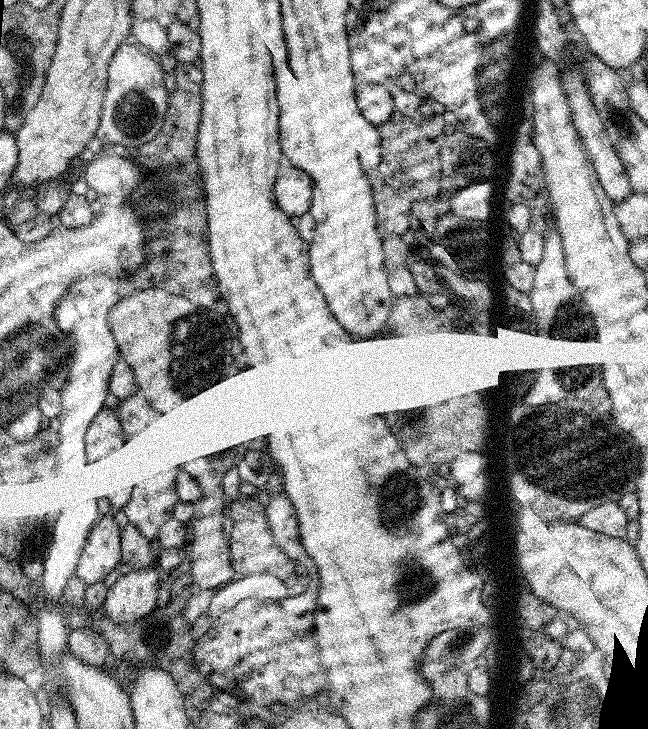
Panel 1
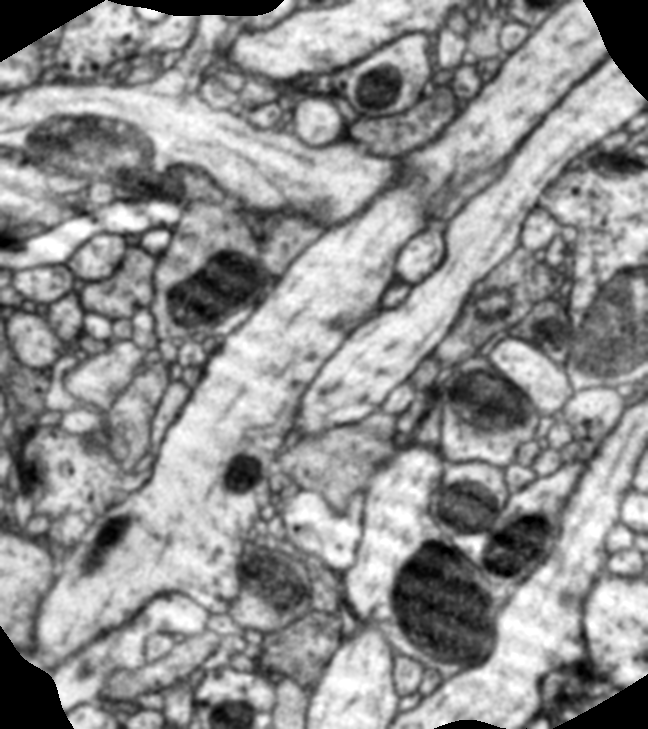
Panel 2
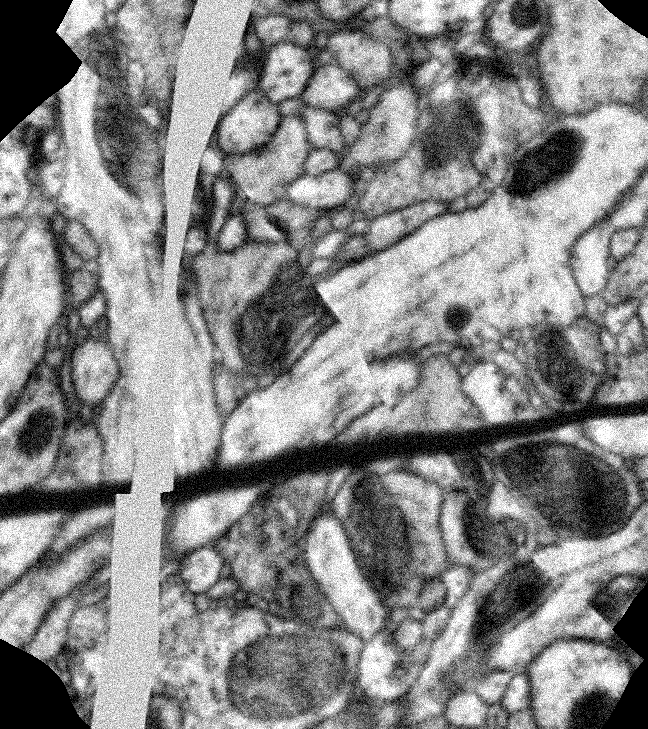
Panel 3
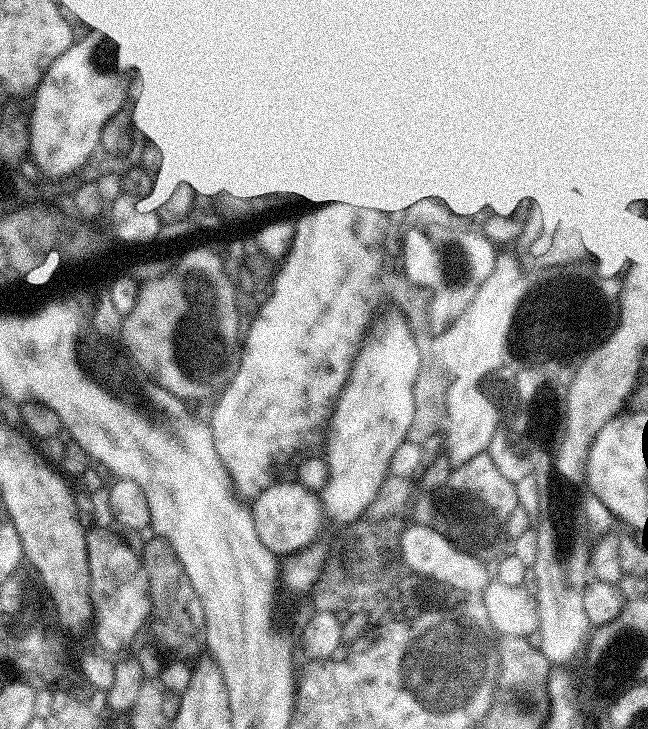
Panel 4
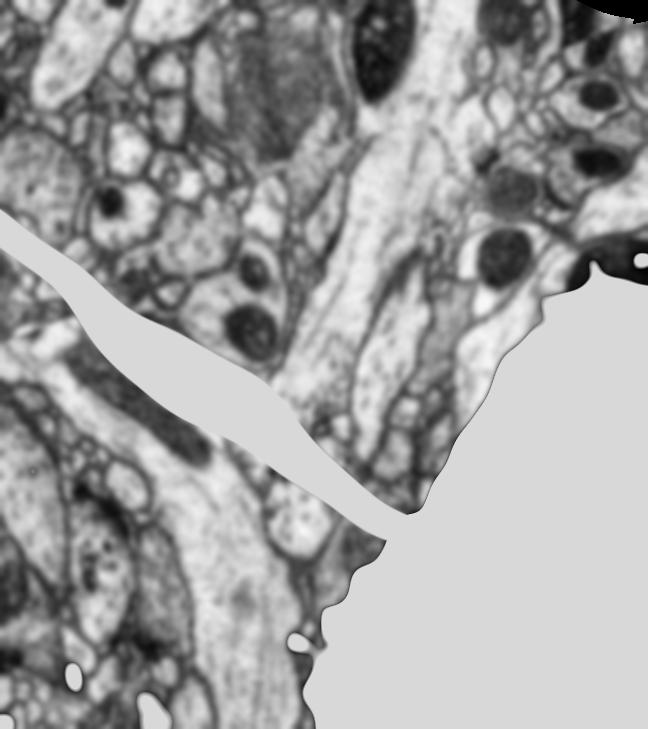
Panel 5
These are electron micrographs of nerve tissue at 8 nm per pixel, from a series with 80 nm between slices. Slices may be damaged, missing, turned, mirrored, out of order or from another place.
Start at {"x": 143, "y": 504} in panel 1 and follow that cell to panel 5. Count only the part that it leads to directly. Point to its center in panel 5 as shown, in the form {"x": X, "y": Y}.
{"x": 201, "y": 247}

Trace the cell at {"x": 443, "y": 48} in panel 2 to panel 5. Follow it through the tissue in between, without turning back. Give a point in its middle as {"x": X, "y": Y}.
{"x": 110, "y": 677}

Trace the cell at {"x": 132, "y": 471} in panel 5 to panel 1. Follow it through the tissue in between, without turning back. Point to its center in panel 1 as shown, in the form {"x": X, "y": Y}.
{"x": 111, "y": 174}

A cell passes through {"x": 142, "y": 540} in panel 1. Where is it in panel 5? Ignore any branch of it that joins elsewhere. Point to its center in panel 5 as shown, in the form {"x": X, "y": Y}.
{"x": 168, "y": 115}

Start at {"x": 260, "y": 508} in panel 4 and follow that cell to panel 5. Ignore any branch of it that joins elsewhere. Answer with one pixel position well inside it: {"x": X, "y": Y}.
{"x": 303, "y": 511}

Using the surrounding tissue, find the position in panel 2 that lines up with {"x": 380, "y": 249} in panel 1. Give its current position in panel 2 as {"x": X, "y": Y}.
{"x": 414, "y": 368}

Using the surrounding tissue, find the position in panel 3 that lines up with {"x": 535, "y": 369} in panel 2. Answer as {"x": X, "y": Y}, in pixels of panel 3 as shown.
{"x": 342, "y": 587}

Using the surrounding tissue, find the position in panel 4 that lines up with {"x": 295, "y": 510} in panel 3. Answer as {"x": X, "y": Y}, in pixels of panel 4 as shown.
{"x": 381, "y": 540}

